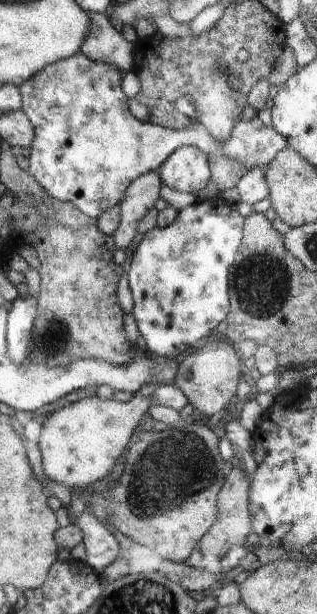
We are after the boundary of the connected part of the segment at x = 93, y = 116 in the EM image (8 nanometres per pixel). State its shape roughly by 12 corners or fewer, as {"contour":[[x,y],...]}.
{"contour":[[80,50],[19,86],[27,171],[99,218],[181,147],[265,170],[258,116],[224,142],[127,111],[117,67]]}

